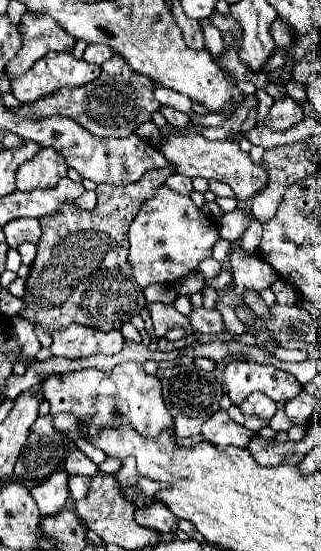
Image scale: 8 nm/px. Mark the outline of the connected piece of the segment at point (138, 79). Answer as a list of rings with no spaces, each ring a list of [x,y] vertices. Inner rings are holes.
[[[114,53],[110,61],[102,65],[102,73],[94,83],[88,83],[78,89],[60,89],[52,97],[44,97],[34,103],[26,103],[18,109],[22,117],[40,119],[48,115],[66,115],[86,127],[90,133],[100,137],[126,137],[130,135],[140,123],[150,121],[152,113],[158,111],[160,103],[154,99],[154,83],[152,79],[132,71],[126,61]]]

